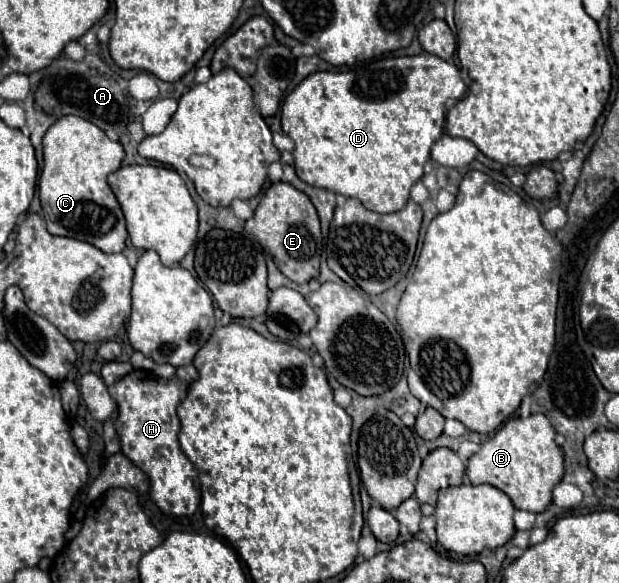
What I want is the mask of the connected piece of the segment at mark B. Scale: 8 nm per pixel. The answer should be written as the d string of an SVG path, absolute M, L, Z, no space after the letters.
M543 414L513 418L505 422L493 438L481 444L467 462L471 484L491 484L503 490L519 510L543 512L551 504L551 492L563 478L563 450L555 444L555 430Z

